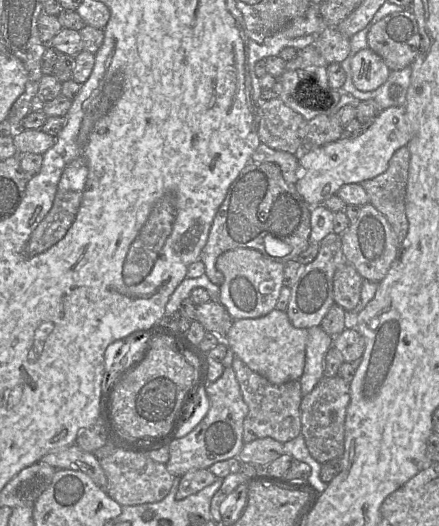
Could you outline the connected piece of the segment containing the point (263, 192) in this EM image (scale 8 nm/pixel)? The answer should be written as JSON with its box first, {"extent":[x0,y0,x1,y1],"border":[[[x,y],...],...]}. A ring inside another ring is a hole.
{"extent":[199,162,312,286],"border":[[[250,162],[230,185],[214,217],[207,243],[199,258],[205,265],[205,275],[220,286],[224,276],[216,268],[216,260],[222,253],[235,248],[258,250],[266,258],[282,264],[290,260],[297,261],[298,255],[310,245],[311,210],[312,206],[298,193],[295,185],[284,180],[277,164]],[[266,235],[285,243],[289,253],[283,257],[272,257],[264,243]]]}

